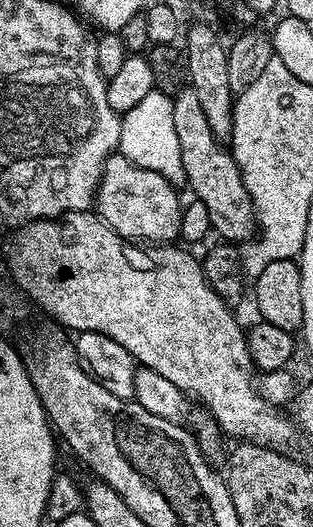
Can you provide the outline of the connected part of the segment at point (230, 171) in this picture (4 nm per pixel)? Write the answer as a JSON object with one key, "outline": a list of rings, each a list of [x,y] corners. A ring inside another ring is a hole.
{"outline":[[[204,123],[190,126],[179,124],[180,155],[184,159],[184,175],[188,189],[200,203],[204,203],[204,211],[208,211],[210,228],[226,243],[246,243],[255,236],[254,204],[248,195],[248,187],[244,187],[244,179],[240,175],[234,154],[223,142],[217,141],[212,131]]]}

